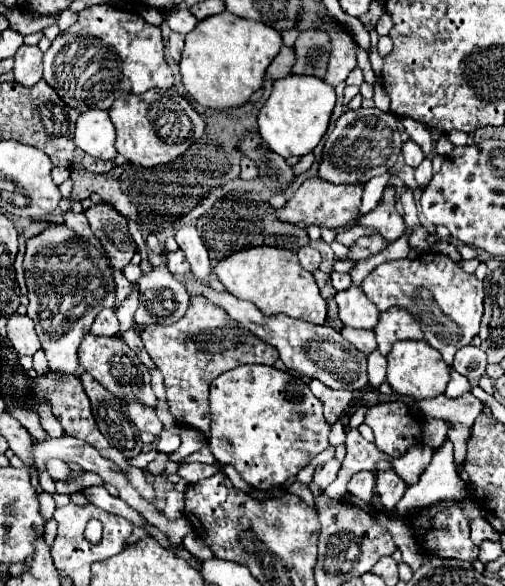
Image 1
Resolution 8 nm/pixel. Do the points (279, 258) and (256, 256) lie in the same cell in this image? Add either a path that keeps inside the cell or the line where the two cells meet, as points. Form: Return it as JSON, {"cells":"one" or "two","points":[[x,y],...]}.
{"cells":"one","points":[[267,256]]}

